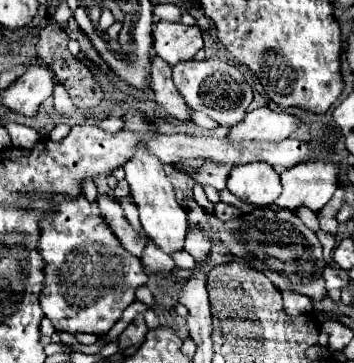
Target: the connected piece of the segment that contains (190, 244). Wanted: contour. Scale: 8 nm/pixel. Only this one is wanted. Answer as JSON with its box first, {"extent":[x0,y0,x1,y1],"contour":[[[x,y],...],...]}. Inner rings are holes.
{"extent":[184,231,210,261],"contour":[[[188,231],[184,247],[188,253],[192,253],[192,257],[196,261],[204,261],[210,251],[210,241],[202,235],[202,231]]]}

